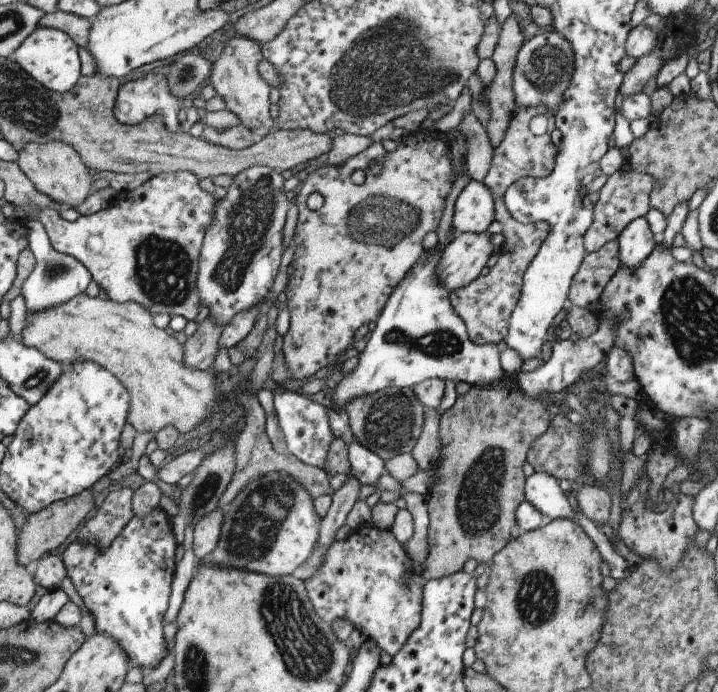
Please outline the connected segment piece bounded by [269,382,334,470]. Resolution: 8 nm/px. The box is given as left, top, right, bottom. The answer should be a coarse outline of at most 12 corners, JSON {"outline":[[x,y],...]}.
{"outline":[[271,388],[288,451],[327,470],[334,438],[319,399]]}

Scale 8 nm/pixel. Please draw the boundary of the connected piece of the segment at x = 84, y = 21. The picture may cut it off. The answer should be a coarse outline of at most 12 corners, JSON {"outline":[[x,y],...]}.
{"outline":[[62,11],[45,14],[38,27],[63,30],[82,48],[88,46],[91,22]]}

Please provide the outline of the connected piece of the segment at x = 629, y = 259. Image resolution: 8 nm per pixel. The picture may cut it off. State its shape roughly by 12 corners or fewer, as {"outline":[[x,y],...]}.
{"outline":[[645,216],[617,239],[620,269],[643,265],[656,243]]}

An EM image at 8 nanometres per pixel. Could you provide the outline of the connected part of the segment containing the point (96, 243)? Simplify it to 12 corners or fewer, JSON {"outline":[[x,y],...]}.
{"outline":[[160,173],[51,245],[117,303],[196,322],[218,197]]}

